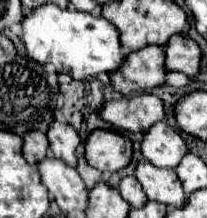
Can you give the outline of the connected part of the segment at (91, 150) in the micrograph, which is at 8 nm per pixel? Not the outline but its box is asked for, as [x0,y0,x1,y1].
[85,130,131,172]

